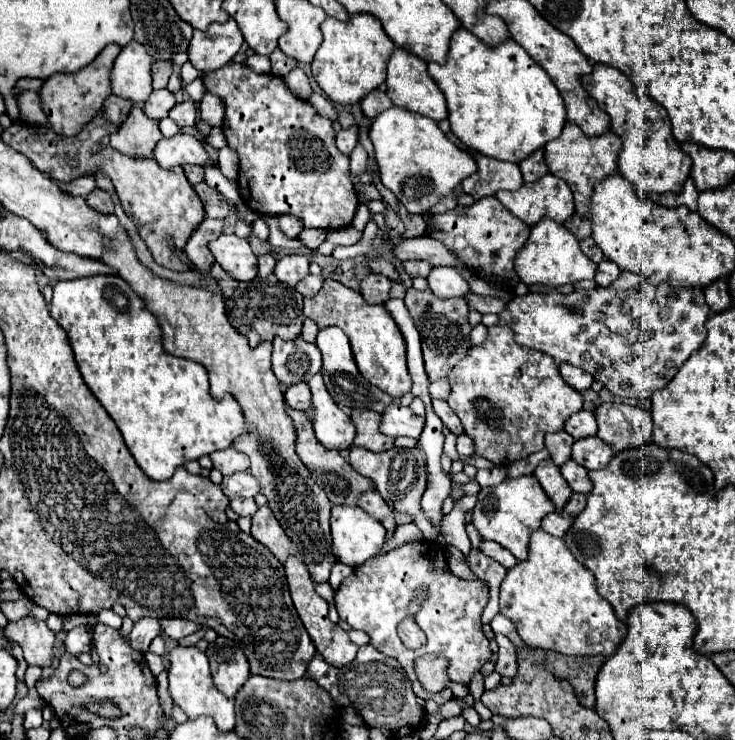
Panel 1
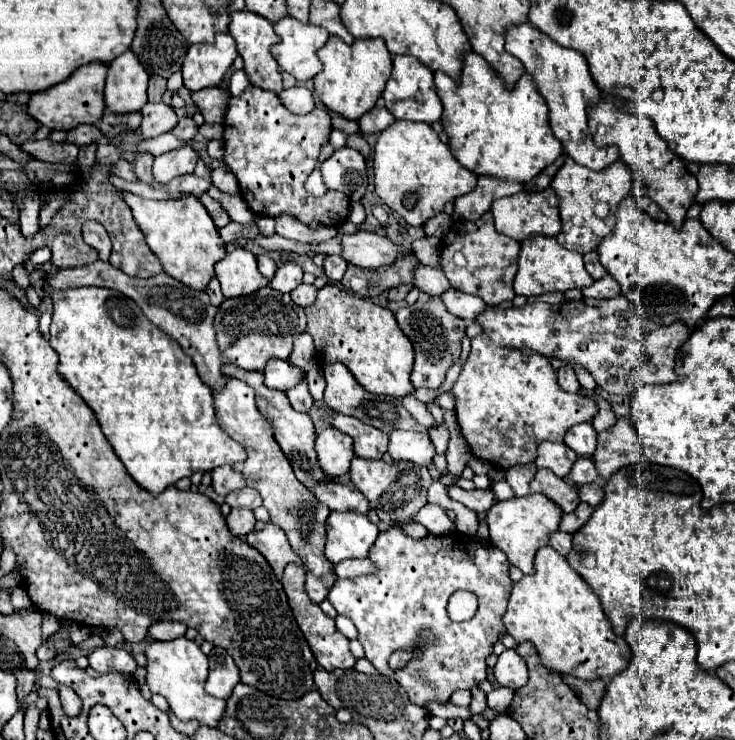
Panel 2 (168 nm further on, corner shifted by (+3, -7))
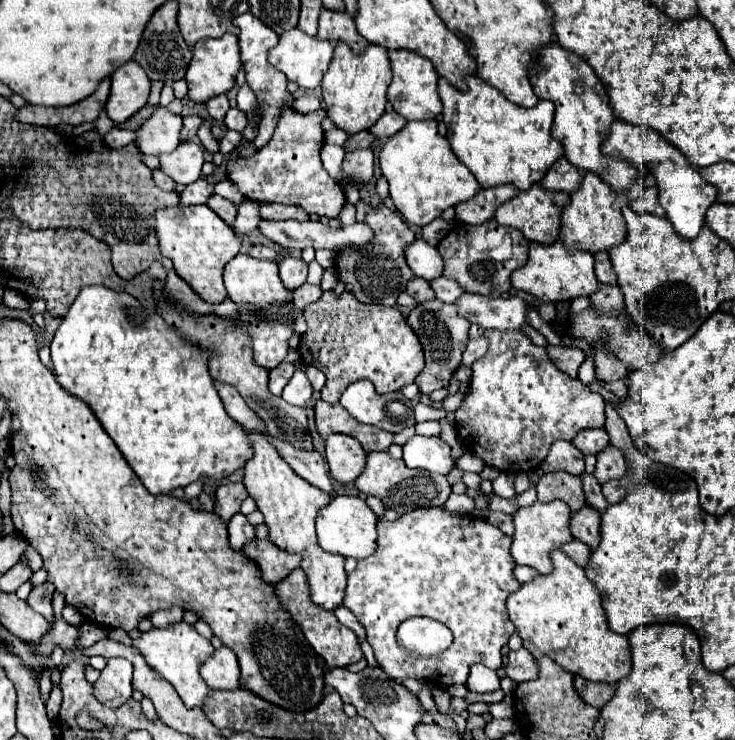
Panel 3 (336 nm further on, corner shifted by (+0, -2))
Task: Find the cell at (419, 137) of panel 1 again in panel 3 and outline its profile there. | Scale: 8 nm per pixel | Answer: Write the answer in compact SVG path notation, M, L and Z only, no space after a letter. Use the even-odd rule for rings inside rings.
M407 121L407 125L383 145L379 165L397 211L409 223L421 227L441 217L447 207L471 199L481 189L473 173L455 157L449 141L437 133L437 121Z

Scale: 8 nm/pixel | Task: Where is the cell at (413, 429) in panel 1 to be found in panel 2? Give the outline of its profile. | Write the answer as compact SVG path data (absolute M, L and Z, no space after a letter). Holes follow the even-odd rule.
M394 430L390 434L388 452L394 462L412 462L418 466L432 466L432 458L436 456L434 444L430 442L426 432L406 430Z

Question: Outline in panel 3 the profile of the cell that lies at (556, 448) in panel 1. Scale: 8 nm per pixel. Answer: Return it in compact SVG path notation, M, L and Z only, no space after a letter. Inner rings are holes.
M555 441L549 449L549 455L541 463L541 469L547 471L565 471L569 475L583 475L585 473L585 461L583 453L575 449L573 443L567 441Z

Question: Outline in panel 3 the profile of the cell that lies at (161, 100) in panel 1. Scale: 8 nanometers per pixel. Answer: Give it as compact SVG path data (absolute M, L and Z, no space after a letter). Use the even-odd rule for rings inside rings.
M157 105L153 115L137 131L137 147L145 155L171 153L181 141L179 133L183 127L183 117L171 113L167 107Z

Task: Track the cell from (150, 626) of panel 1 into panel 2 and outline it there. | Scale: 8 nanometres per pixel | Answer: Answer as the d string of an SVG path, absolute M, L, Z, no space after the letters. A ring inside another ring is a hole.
M102 646L92 650L88 660L90 660L90 666L100 674L118 672L124 676L132 676L136 672L136 660L132 658L132 652L128 652L126 648Z

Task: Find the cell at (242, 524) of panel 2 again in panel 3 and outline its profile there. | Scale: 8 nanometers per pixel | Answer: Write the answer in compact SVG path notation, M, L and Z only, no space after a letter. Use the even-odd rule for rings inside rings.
M243 513L233 515L233 519L227 523L227 527L229 527L229 541L235 551L243 549L243 545L255 537L255 527L247 521L247 517Z

